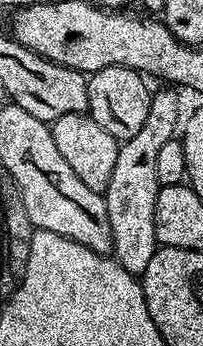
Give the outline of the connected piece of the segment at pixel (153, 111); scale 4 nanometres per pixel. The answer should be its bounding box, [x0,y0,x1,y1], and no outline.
[103,89,181,277]

